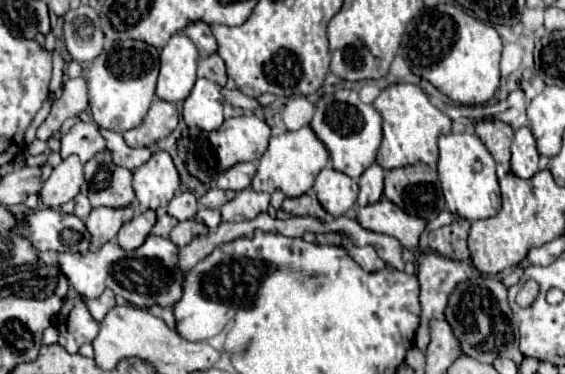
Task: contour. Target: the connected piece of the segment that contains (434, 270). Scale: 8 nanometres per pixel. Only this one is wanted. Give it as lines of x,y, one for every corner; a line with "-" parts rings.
423,253
417,257
417,279
421,283
421,307
423,307
423,313
421,313
421,325
417,329
417,337
415,337
415,345
421,349
421,353
427,351
427,345
429,345
429,321
431,319
443,319
445,315
445,307
447,307
447,299
449,295
453,293
453,289
471,279
471,267
467,261
453,261
453,259
447,259
447,257
441,257
437,253

